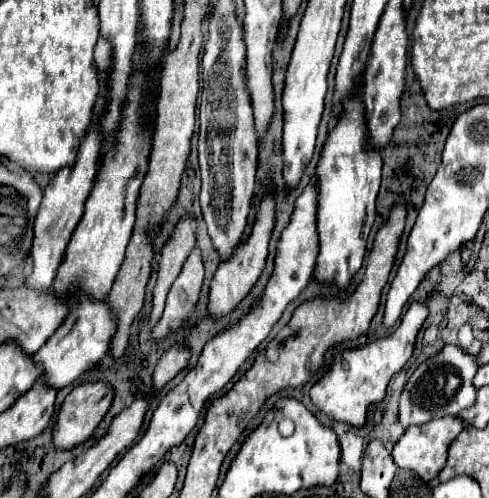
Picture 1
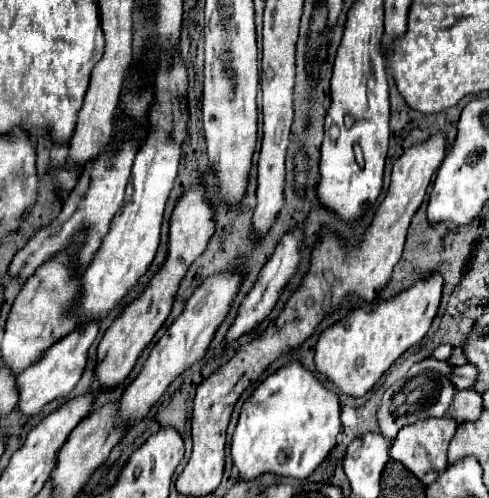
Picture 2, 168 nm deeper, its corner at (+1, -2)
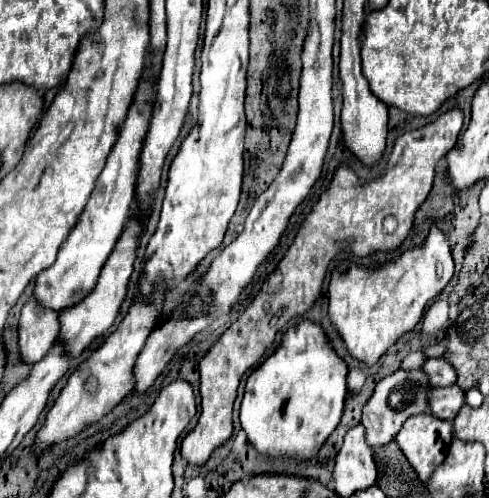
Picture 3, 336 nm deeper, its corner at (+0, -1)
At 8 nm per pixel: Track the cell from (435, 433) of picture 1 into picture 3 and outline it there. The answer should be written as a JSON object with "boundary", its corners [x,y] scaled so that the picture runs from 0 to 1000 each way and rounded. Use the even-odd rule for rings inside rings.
{"boundary":[[[885,831],[832,839],[808,876],[808,888],[865,968],[873,968],[885,944],[910,924],[922,884],[926,851],[885,839]]]}

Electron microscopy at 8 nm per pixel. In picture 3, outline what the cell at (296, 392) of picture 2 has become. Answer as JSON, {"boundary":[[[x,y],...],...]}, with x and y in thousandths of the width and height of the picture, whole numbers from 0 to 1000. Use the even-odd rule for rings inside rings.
{"boundary":[[[616,643],[595,655],[575,691],[501,771],[493,855],[530,912],[554,920],[636,920],[689,859],[710,791],[710,731],[681,703],[656,651]]]}

